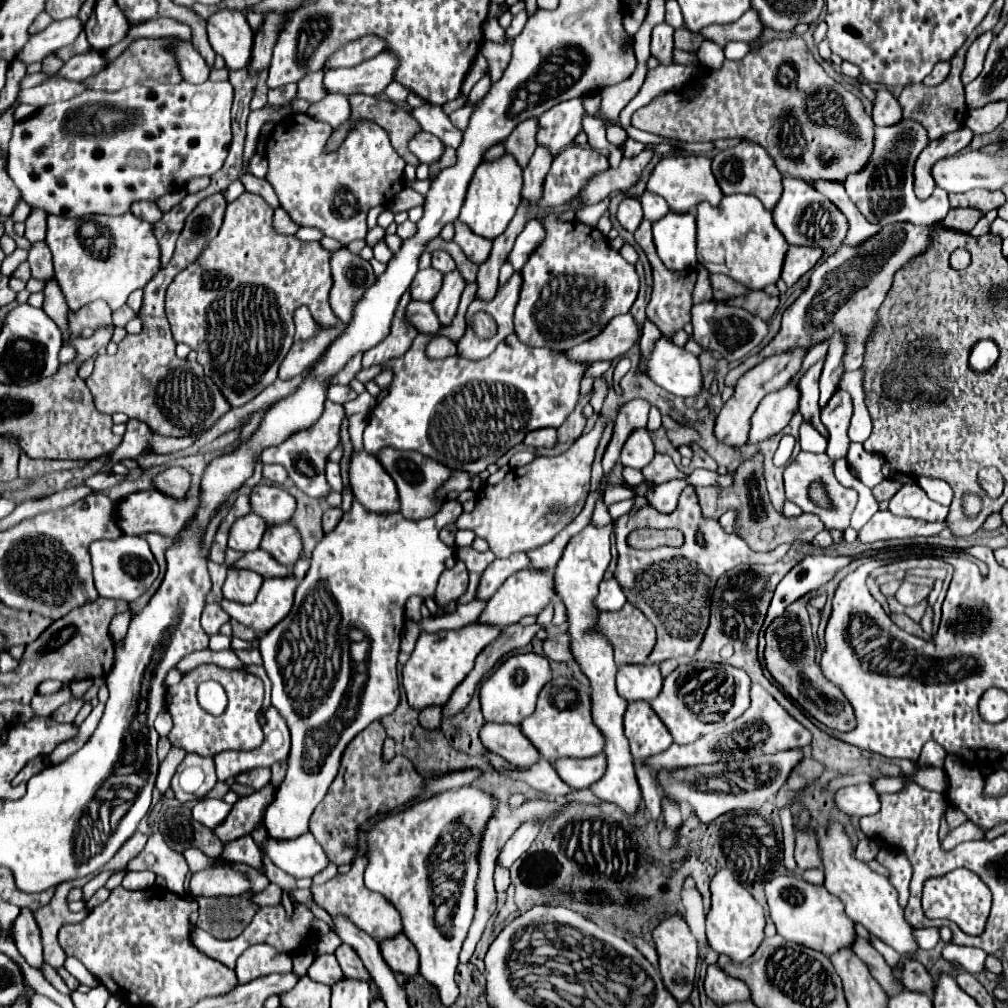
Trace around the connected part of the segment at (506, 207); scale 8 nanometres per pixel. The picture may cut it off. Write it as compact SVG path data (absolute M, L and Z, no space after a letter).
M506 154L502 160L494 160L490 164L482 162L472 176L472 182L468 186L466 200L464 200L464 206L462 206L462 212L458 218L474 234L478 234L486 240L494 240L508 228L510 220L514 218L516 208L520 204L520 190L522 190L522 168L518 168L518 164L514 164L510 154Z

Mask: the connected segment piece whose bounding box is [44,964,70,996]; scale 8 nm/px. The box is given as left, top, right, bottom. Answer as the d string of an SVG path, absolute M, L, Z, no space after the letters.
M46 964L46 972L44 972L44 978L58 990L58 992L62 992L62 994L70 994L70 990L68 990L68 986L64 984L64 980L58 976L58 972L56 970L52 970L52 968L48 968L48 964Z

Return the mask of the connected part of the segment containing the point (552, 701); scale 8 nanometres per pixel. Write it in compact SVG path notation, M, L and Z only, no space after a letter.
M554 678L538 694L538 704L532 716L520 722L522 734L534 744L534 748L550 762L562 756L590 758L602 752L604 736L594 726L590 716L590 696L580 688L578 680Z

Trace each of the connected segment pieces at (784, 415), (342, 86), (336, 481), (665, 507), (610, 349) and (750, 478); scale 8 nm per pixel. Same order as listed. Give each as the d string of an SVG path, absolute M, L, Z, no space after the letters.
M788 384L776 392L770 392L752 416L752 428L748 442L760 442L772 434L778 434L798 412L800 390L796 384Z
M382 52L358 66L352 68L334 68L326 70L324 84L328 92L350 94L370 94L380 96L398 70L398 58L392 52Z
M327 461L326 479L334 492L342 492L342 476L340 465L338 463Z
M670 480L670 482L664 482L664 484L658 484L658 486L650 486L646 490L646 500L648 504L652 504L654 508L658 508L660 512L672 512L678 504L678 498L680 498L680 492L688 486L688 480Z
M620 314L614 316L594 340L588 340L586 344L574 346L574 350L566 350L566 356L578 356L578 360L614 360L628 352L640 338L638 324L632 314Z
M756 454L738 466L738 470L734 472L734 484L726 490L720 490L718 500L700 500L700 506L706 518L718 518L726 510L736 510L738 512L738 536L742 536L748 542L748 546L756 552L768 552L784 542L794 542L794 540L812 542L812 538L820 530L824 530L824 524L814 514L784 518L782 514L774 510L774 506L768 500L768 492L766 492L762 454Z

